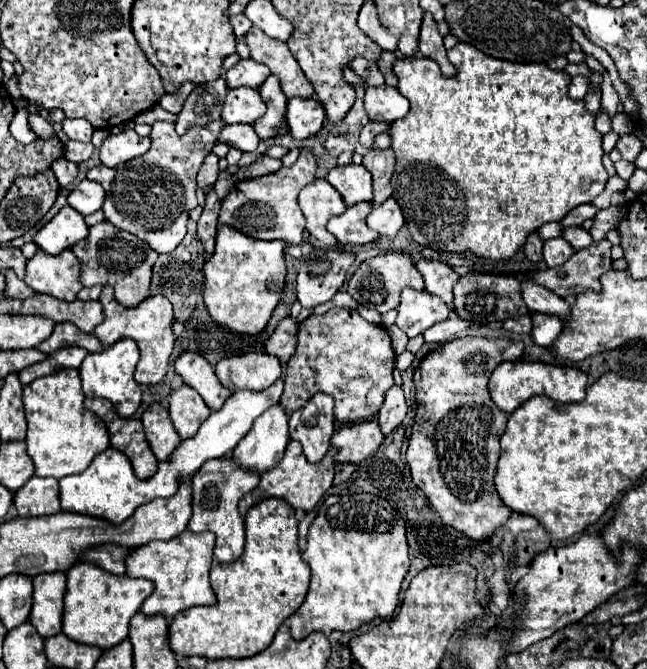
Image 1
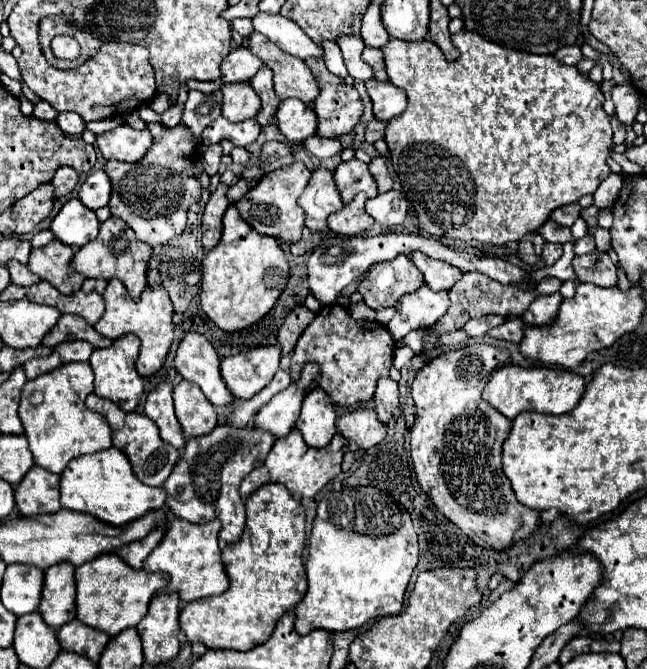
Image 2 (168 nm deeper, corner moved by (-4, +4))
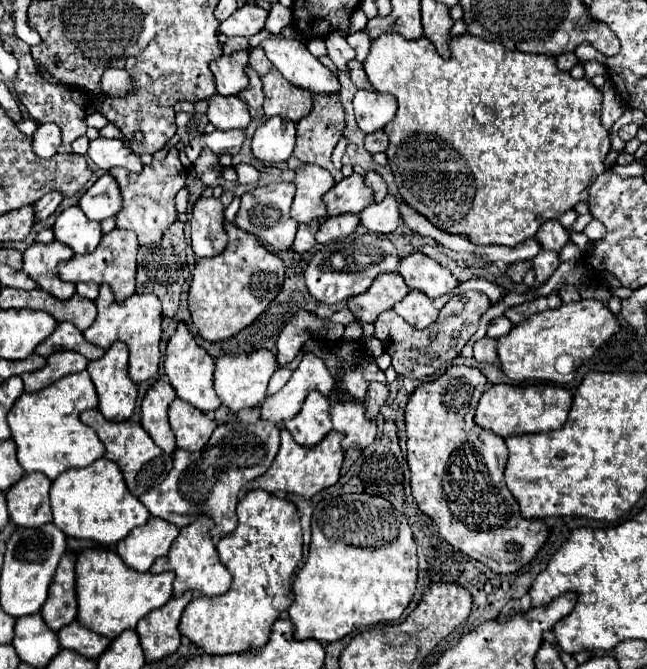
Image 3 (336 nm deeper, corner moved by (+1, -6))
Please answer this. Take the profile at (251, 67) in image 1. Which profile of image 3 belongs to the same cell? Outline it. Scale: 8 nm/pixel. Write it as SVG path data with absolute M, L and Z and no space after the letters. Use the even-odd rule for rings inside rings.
M239 51L233 55L223 55L209 63L219 95L237 95L239 91L247 89L249 85L249 79L245 75L247 59L249 59L247 51Z

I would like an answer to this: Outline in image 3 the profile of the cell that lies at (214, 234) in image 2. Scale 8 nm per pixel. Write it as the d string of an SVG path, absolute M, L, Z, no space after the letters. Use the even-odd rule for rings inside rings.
M225 197L197 199L191 209L191 247L197 257L219 255L227 245L227 233L223 229Z

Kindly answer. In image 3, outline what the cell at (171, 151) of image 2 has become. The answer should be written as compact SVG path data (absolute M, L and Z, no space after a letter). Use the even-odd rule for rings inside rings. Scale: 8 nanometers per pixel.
M173 147L163 161L151 161L143 167L141 173L127 173L123 169L111 169L109 171L121 189L123 195L123 209L119 211L117 227L119 229L131 229L137 233L137 239L141 245L153 245L159 243L163 231L177 221L175 211L175 195L185 185L187 169L179 163L179 151Z

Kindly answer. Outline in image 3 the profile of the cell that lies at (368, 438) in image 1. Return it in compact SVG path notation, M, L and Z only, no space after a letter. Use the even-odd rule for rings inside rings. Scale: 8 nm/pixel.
M335 401L331 405L331 417L333 417L333 429L343 433L343 449L349 447L367 447L375 441L377 427L371 419L365 417L363 403L353 401Z

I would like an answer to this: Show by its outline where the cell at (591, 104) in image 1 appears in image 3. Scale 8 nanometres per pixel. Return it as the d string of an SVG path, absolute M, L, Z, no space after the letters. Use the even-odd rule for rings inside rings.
M583 61L583 67L585 67L585 77L591 79L595 75L607 75L607 67L599 61Z

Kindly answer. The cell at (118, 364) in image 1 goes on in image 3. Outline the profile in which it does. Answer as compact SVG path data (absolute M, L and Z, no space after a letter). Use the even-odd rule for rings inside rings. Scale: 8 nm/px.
M115 341L101 359L87 365L99 395L99 411L111 421L127 421L135 409L137 387L127 375L127 359L127 345Z

